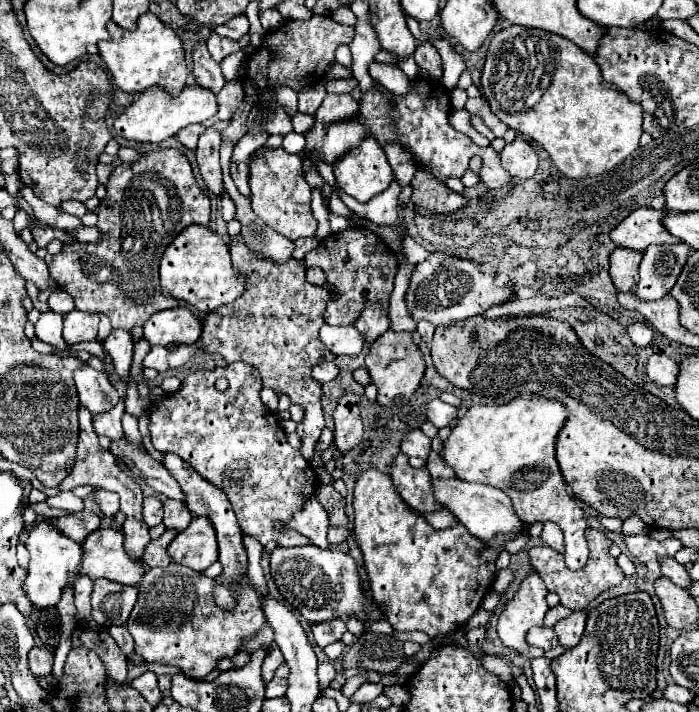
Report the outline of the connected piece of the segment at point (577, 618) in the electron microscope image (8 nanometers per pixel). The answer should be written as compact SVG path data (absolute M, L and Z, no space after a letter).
M578 610L574 612L572 616L560 620L556 626L554 626L554 632L558 636L558 642L560 646L576 646L582 638L582 632L584 632L584 624L586 624L586 612Z

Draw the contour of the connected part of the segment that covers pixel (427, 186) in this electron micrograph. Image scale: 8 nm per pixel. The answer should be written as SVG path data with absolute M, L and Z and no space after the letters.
M416 170L410 186L412 186L412 202L422 210L446 214L468 206L468 200L464 196L446 188L442 182L432 178L426 170Z

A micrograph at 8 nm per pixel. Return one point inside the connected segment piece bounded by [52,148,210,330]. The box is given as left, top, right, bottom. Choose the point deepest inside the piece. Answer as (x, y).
(149, 202)

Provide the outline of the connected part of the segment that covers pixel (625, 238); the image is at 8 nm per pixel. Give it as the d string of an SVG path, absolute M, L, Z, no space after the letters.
M638 208L630 216L626 216L612 232L610 238L616 246L630 248L644 252L650 244L676 244L682 240L672 238L668 230L664 230L660 218L664 216L662 210L652 208Z

